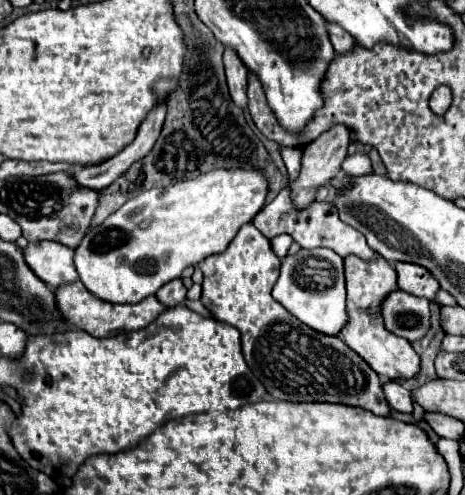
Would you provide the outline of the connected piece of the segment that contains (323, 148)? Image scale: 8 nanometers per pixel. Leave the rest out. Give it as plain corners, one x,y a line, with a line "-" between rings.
337,124
337,126
333,126
329,132
321,134
313,144
307,144
307,146
305,146
305,150
303,150
303,160
301,160
301,172
299,172
297,180
289,184
295,208
307,208
307,206
315,200
317,188
319,188
319,186
329,186
331,180
339,176
339,172
341,172
341,162
343,162
345,156
347,156
347,146
349,146
349,142
351,142
351,132
349,132
345,126

